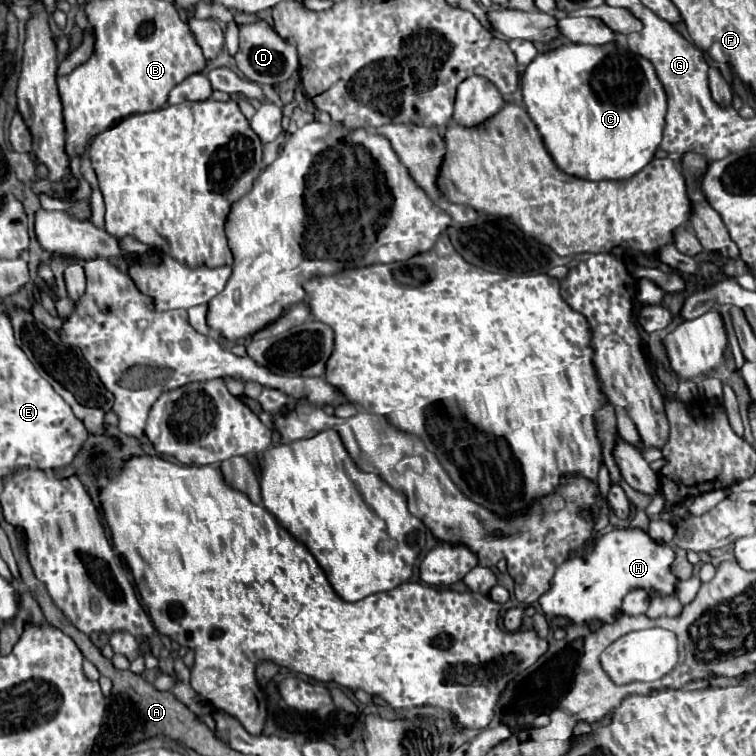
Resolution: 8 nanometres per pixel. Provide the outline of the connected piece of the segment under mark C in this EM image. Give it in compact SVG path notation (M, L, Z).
M617 41L597 47L569 43L537 55L523 73L521 91L529 117L537 125L553 161L561 171L573 177L589 181L629 179L655 157L655 151L661 145L667 113L663 85L649 59L631 53Z

